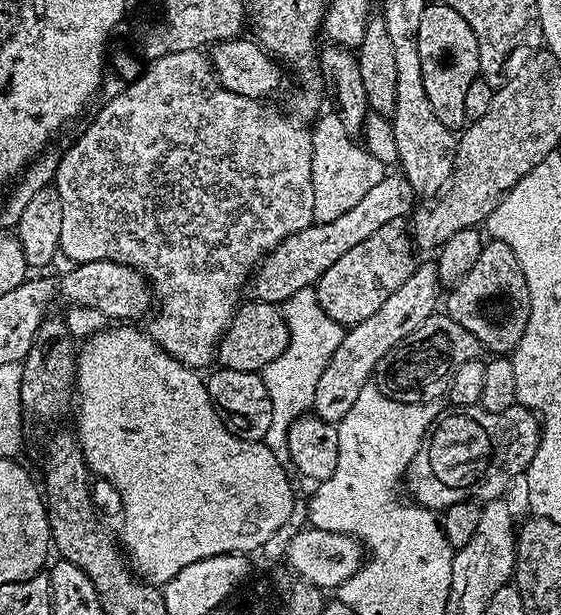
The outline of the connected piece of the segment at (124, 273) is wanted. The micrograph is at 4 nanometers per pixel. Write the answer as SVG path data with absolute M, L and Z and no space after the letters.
M90 261L89 263L77 263L60 279L60 291L69 300L69 304L75 306L86 306L98 309L104 314L108 321L140 321L148 311L148 291L150 284L144 278L141 271L135 271L129 263L119 263L118 261Z

